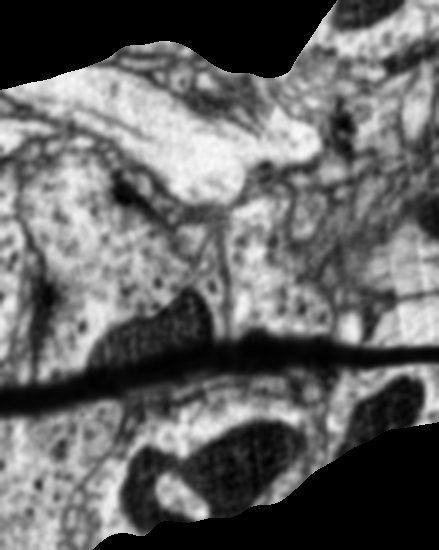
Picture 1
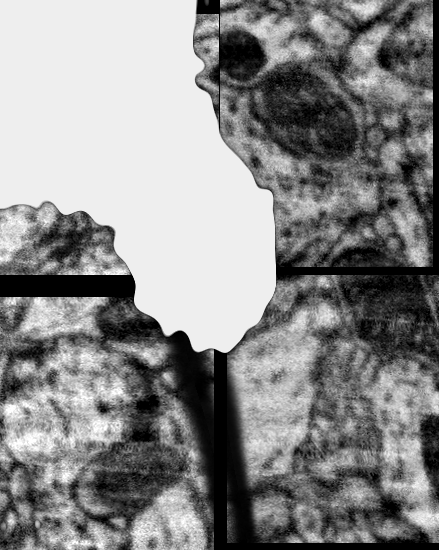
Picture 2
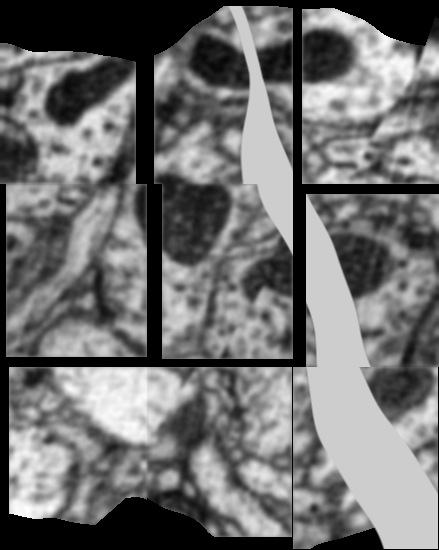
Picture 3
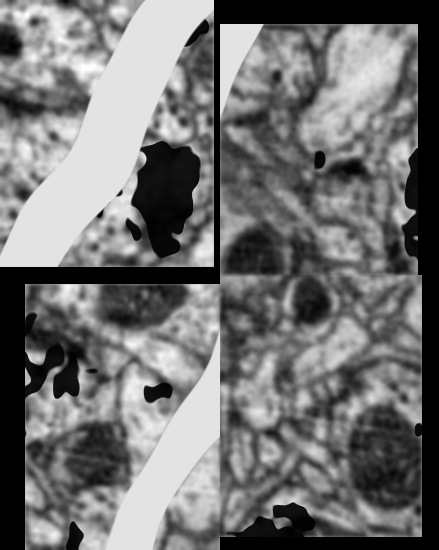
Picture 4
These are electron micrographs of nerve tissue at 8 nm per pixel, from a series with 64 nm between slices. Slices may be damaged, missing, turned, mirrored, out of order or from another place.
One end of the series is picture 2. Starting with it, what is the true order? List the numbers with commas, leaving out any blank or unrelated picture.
2, 3, 4, 1

